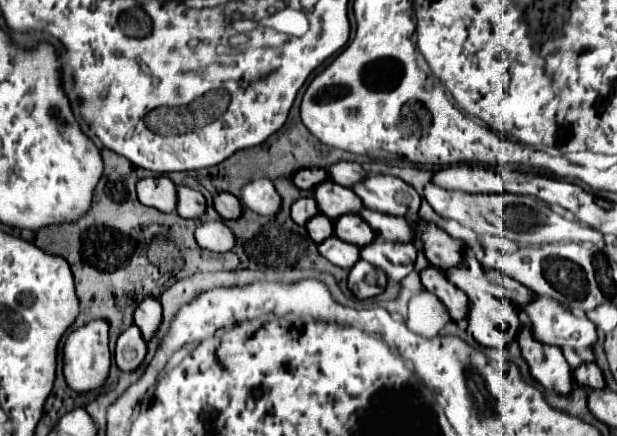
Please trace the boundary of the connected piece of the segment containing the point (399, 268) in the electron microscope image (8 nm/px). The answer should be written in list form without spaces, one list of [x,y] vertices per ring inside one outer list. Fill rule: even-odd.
[[[376,237],[372,243],[360,249],[360,257],[368,263],[374,263],[374,267],[382,267],[390,279],[402,281],[408,273],[414,271],[416,247],[414,243],[394,243]]]

